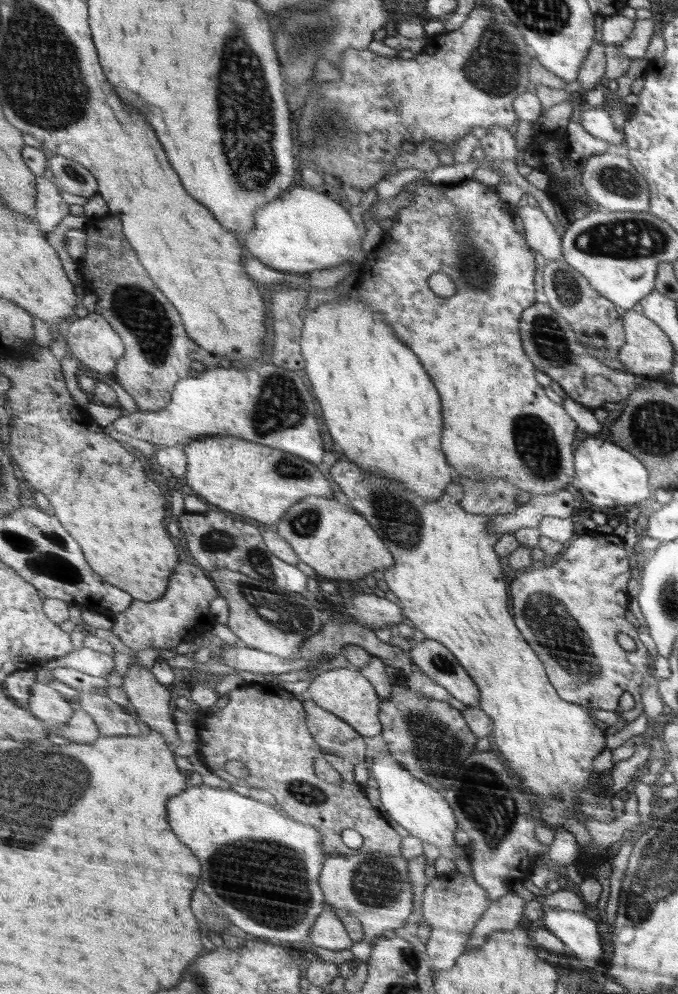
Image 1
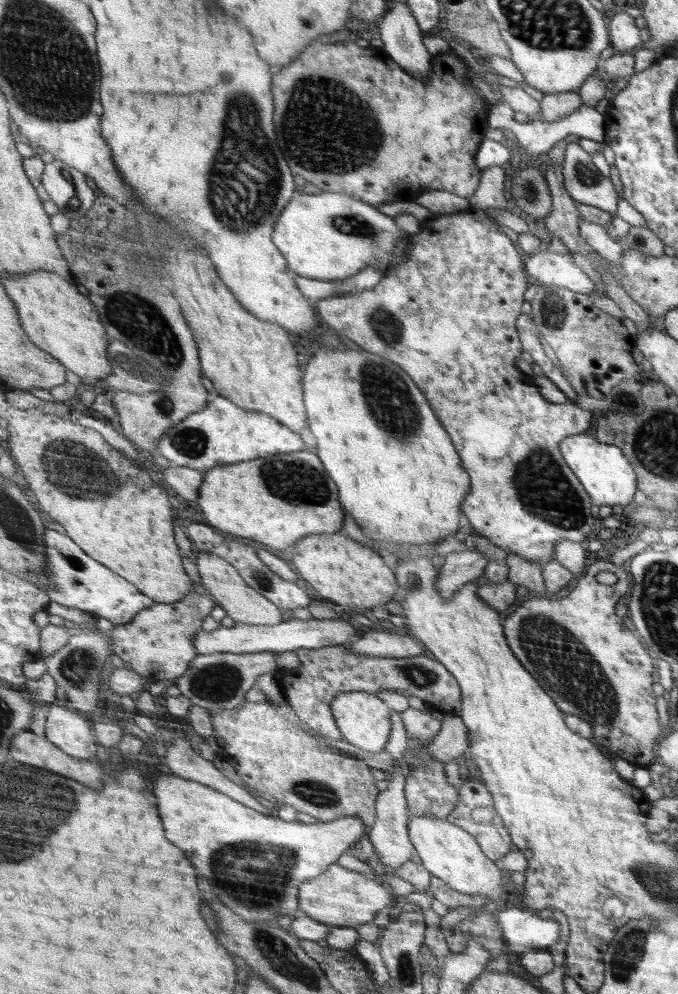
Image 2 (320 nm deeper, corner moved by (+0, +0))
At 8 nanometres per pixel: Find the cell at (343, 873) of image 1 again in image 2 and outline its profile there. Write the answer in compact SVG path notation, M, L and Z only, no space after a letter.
M332 864L323 875L308 880L300 887L298 914L304 914L332 927L356 929L365 923L373 923L372 918L390 902L392 894L376 880L346 870L341 865Z

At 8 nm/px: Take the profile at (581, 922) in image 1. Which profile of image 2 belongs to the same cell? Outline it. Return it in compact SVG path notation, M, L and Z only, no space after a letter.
M510 905L495 912L506 950L515 953L528 953L547 949L560 942L560 928L554 919L542 919L538 913L518 911Z

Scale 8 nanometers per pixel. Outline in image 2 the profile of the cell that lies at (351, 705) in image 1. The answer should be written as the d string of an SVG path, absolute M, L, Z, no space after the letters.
M360 691L344 692L331 703L337 727L348 742L362 750L379 753L385 750L390 734L390 708L378 695Z

